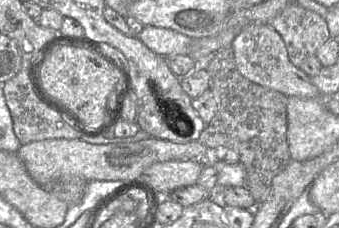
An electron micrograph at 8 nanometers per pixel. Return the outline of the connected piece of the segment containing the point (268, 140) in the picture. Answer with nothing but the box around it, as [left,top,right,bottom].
[198,46,291,207]

